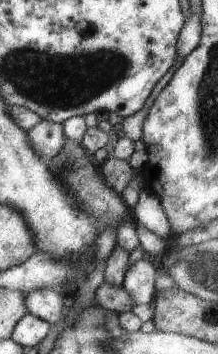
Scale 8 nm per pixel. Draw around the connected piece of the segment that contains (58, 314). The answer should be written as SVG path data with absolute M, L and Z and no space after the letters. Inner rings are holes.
M52 288L33 289L33 291L23 292L23 305L27 314L34 315L49 324L59 322L65 313L65 303L63 297Z

